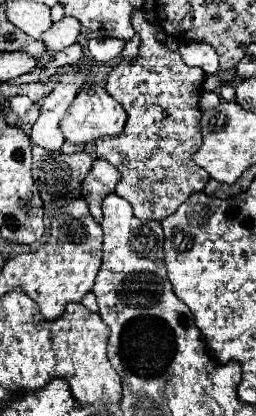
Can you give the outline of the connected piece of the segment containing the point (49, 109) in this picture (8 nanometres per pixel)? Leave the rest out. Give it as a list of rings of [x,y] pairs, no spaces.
[[[83,63],[71,65],[69,71],[59,79],[53,93],[41,103],[41,113],[35,125],[31,127],[31,143],[47,149],[47,151],[61,151],[63,133],[59,129],[61,119],[65,117],[69,105],[73,103],[79,87],[87,81],[87,67]]]

